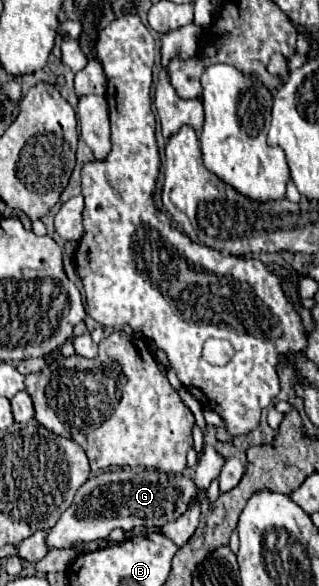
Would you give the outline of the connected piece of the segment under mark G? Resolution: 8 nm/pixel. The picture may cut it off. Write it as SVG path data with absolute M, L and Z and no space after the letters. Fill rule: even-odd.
M117 470L89 478L67 512L59 518L55 528L47 534L49 548L71 548L73 544L85 544L99 538L107 538L111 530L123 528L125 532L137 528L161 528L177 520L195 502L207 502L207 490L197 488L195 480L183 474L165 474L161 470Z

